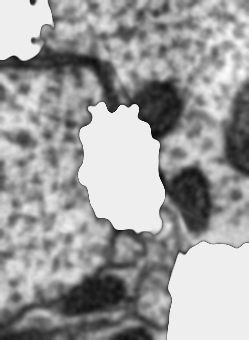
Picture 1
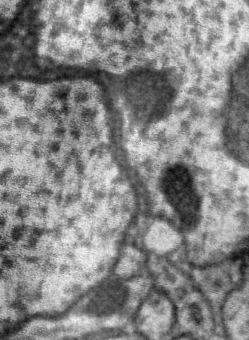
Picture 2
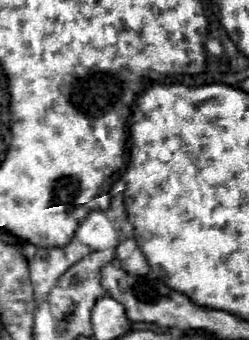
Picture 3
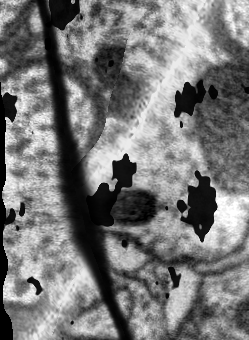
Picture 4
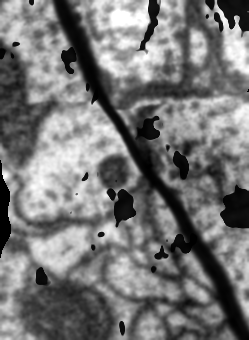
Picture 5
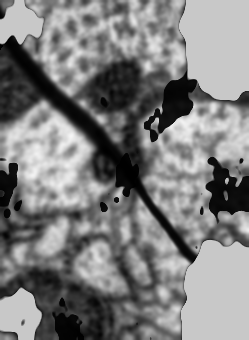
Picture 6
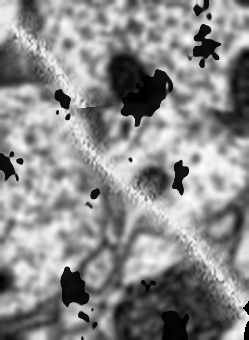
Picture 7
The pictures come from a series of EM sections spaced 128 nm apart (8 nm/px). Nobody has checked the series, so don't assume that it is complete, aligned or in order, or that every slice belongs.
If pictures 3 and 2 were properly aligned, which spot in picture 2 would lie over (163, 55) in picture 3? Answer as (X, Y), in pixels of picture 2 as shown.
(75, 50)

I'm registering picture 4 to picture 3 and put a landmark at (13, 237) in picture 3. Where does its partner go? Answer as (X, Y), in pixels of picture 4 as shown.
(214, 264)

